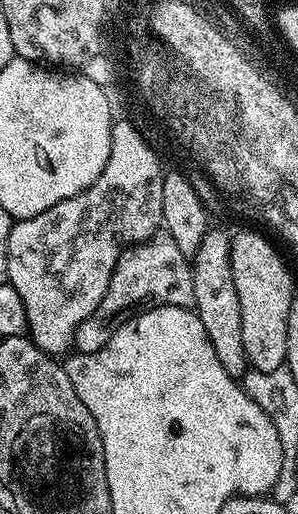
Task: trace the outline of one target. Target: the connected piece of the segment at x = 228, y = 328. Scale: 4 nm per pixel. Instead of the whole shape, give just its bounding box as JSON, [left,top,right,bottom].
[191,226,249,378]

